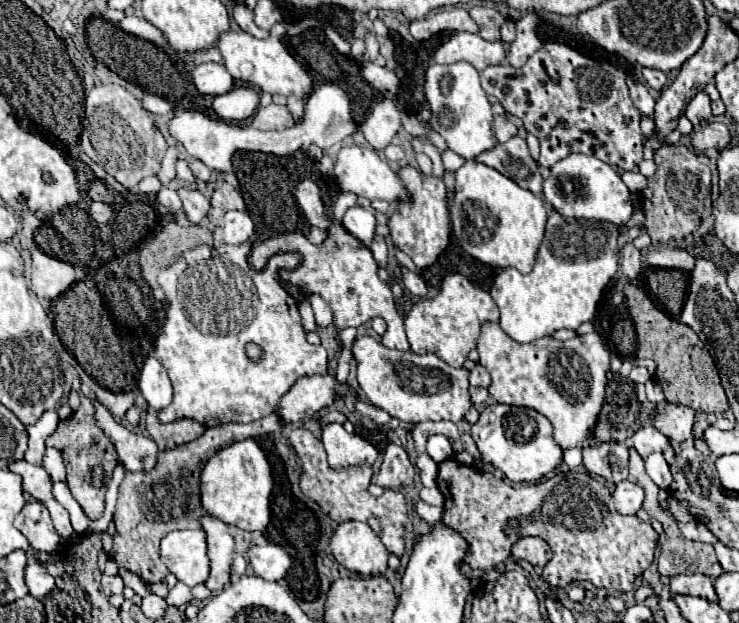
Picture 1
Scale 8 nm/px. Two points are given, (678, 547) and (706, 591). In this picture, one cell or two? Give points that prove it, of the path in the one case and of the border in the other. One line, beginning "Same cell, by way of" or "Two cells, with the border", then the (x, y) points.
Two cells, with the border (671, 578), (676, 577), (677, 575), (692, 575), (695, 573), (702, 573), (703, 575), (706, 575), (707, 577), (710, 577), (714, 580)

